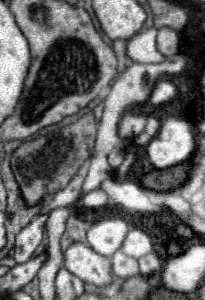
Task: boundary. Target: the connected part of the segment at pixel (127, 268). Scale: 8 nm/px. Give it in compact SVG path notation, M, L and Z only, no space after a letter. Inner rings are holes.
M118 250L114 256L112 256L112 272L118 276L118 278L132 278L136 274L140 274L140 268L138 268L138 260L136 258L130 258L126 256L122 250Z

